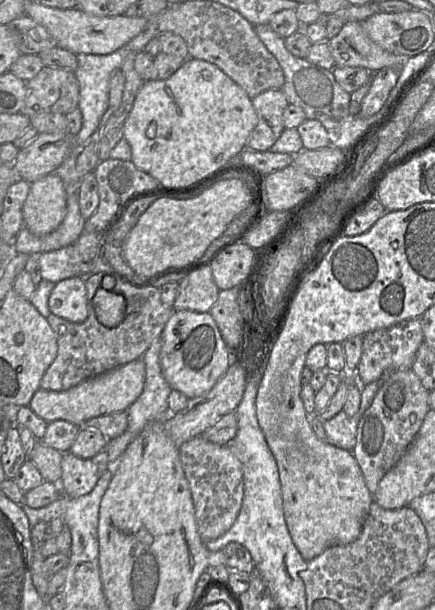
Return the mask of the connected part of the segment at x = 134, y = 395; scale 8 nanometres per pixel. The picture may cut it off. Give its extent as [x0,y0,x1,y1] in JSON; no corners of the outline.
[28,358,145,427]

